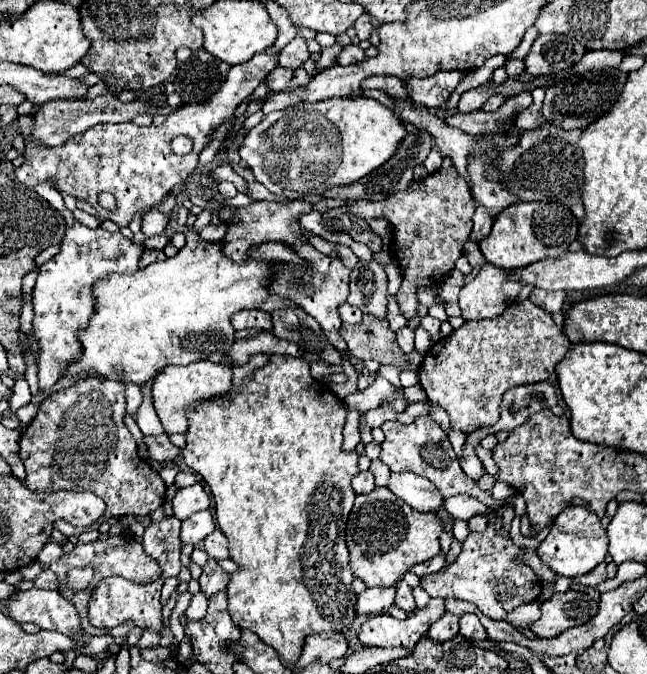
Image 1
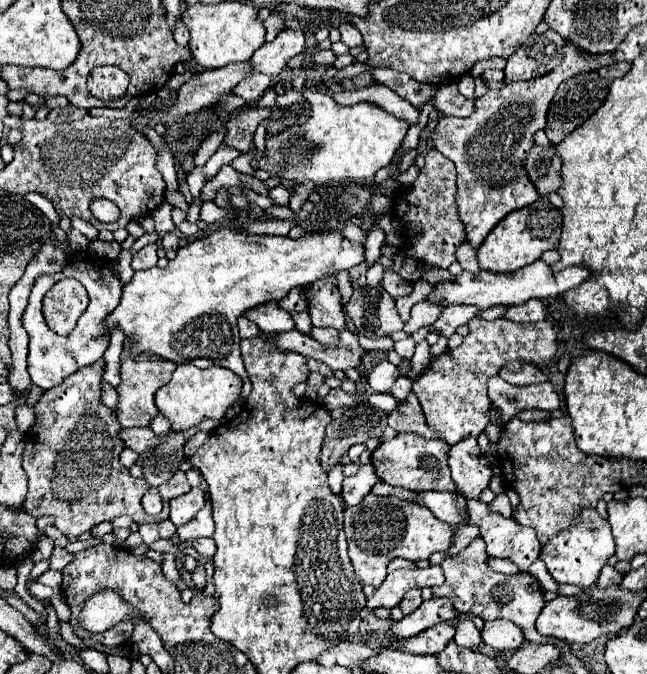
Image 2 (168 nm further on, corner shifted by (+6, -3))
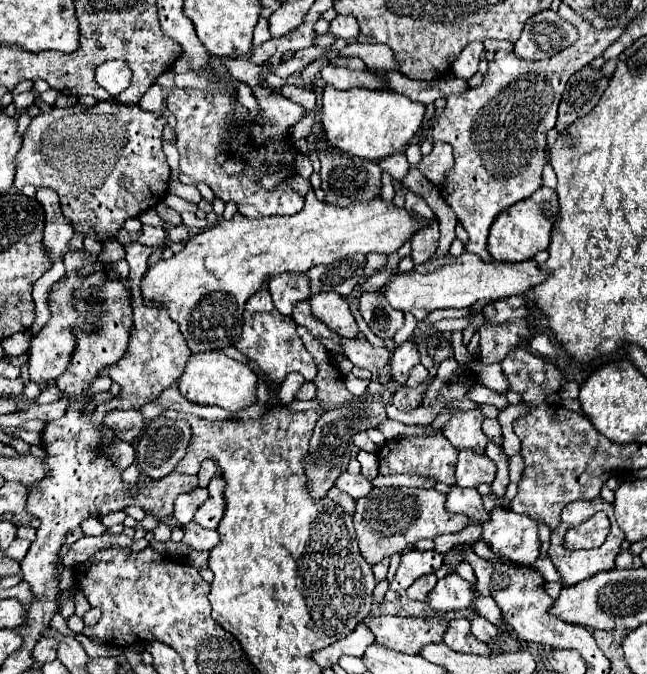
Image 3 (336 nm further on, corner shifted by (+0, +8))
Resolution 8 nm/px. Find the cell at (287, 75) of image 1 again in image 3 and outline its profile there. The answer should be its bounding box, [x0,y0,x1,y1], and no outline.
[222,57,264,87]

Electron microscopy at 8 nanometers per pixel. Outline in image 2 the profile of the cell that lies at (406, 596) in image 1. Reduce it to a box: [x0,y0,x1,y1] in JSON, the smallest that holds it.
[400,590,422,616]

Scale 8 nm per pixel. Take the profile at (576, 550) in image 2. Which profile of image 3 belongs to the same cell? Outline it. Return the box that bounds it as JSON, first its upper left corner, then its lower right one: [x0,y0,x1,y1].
[548,503,624,585]

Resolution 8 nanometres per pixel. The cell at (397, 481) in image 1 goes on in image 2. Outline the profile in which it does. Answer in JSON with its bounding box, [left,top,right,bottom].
[418,492,468,524]

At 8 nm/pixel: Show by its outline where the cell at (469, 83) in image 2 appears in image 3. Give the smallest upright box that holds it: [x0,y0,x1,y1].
[452,41,484,79]

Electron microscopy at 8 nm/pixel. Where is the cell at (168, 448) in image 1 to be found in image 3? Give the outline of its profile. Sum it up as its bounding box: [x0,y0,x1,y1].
[104,411,144,441]

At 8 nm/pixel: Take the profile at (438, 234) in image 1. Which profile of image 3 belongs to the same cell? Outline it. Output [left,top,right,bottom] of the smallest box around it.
[418,143,454,189]

